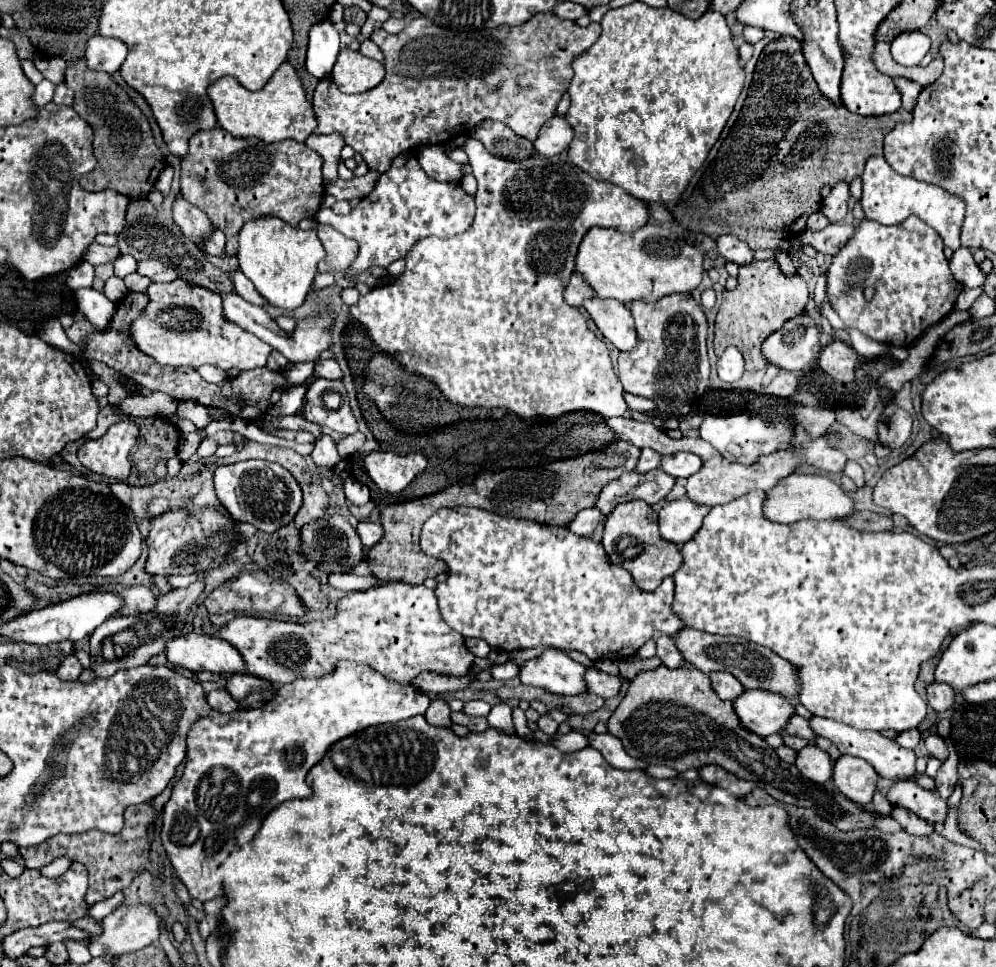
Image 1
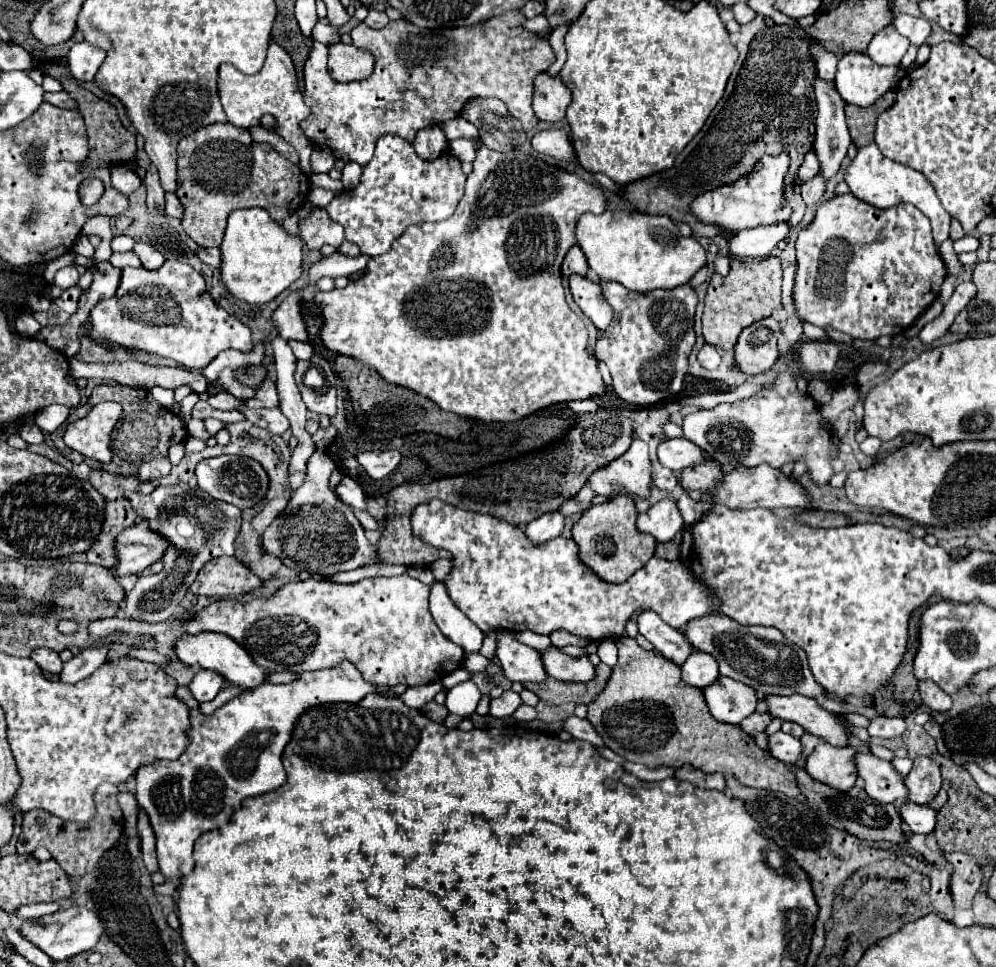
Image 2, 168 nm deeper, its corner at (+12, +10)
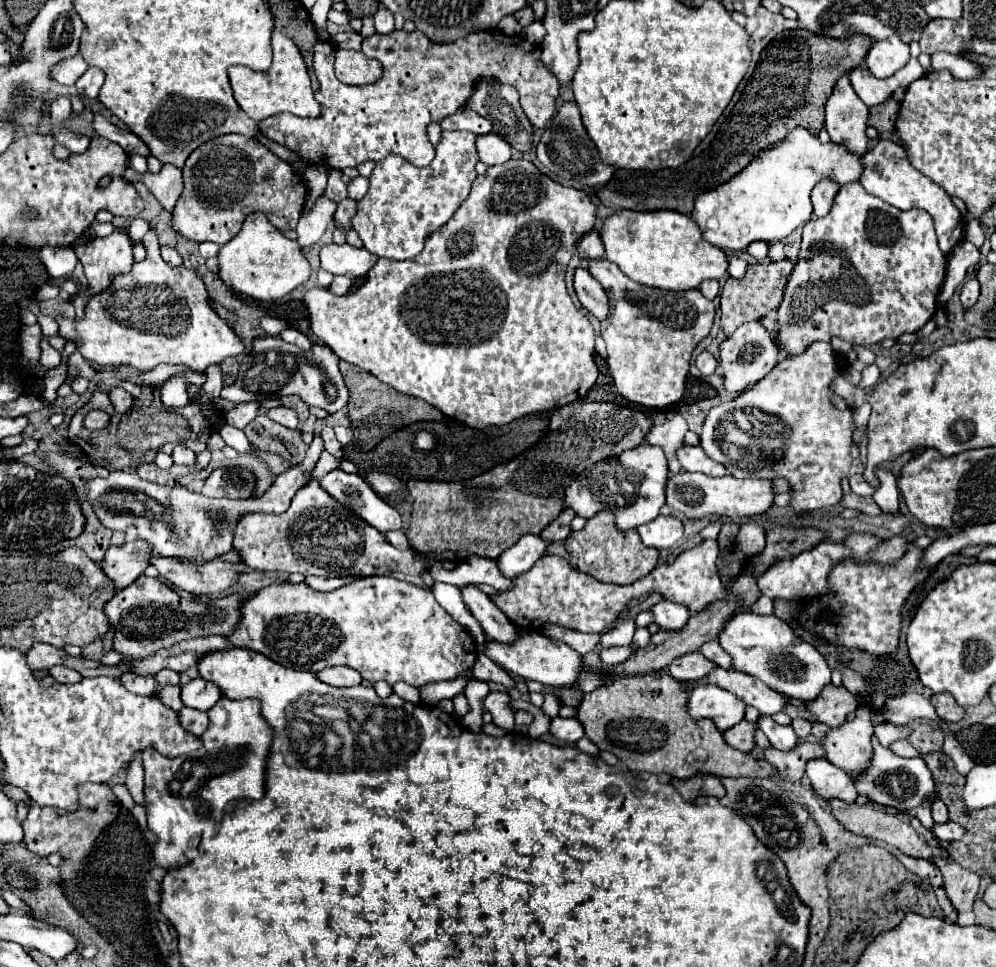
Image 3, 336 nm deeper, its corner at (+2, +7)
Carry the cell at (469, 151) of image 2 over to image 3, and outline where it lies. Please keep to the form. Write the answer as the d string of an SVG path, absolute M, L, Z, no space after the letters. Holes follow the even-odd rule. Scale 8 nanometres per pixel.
M484 134L476 140L480 160L484 164L504 164L510 160L510 144L498 134Z

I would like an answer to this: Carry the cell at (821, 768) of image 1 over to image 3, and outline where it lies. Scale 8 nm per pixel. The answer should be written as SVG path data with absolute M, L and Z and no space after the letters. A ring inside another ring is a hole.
M760 716L758 718L758 728L768 736L770 744L778 750L792 750L798 742L798 736L794 734L792 726L782 726L782 724L776 724L772 718L768 716Z

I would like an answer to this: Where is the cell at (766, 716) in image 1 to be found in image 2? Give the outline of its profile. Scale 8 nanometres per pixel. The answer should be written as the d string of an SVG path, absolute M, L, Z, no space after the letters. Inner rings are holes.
M720 677L702 691L712 717L722 723L742 723L758 705L758 693L752 687L728 677Z

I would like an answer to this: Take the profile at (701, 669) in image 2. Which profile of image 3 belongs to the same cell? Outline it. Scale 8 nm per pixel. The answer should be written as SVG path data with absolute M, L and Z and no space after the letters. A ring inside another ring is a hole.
M688 652L680 658L676 658L668 668L666 672L670 676L674 676L676 680L682 680L682 682L690 682L690 680L698 680L702 676L706 676L708 672L712 672L716 668L714 662L710 662L708 658L704 658L700 652Z

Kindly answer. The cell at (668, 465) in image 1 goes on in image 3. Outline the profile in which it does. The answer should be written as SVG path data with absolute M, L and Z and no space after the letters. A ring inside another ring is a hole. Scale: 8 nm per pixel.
M682 446L678 450L678 460L680 460L682 468L688 472L702 472L702 474L708 474L714 478L726 474L726 468L720 462L714 462L712 458L708 458L700 446L694 446L694 448Z

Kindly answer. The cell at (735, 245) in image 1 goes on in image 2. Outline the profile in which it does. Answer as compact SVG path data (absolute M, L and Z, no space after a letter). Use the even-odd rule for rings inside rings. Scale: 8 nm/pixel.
M786 221L776 223L772 227L754 227L754 229L738 231L728 239L728 255L742 257L742 259L768 257L770 251L776 247L776 243L786 239L790 231L792 231L792 225Z

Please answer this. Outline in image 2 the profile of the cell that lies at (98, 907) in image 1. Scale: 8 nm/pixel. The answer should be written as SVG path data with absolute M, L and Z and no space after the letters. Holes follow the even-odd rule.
M36 903L36 905L26 905L22 909L16 911L16 917L20 917L22 921L30 921L32 919L42 919L44 915L52 915L60 909L60 903Z

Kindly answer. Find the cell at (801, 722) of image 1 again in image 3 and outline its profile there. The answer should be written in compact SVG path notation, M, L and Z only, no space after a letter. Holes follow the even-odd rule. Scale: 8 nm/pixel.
M742 720L730 730L726 730L722 736L728 746L742 750L742 752L750 752L754 748L754 730L756 730L756 722Z

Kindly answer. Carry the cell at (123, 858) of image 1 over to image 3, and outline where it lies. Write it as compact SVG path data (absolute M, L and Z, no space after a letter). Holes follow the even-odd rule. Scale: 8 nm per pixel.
M86 782L78 786L78 804L80 806L76 812L64 812L64 810L54 810L50 806L38 806L32 802L26 818L22 820L26 848L36 856L48 856L52 852L58 852L62 858L72 858L76 862L82 862L90 854L96 836L104 830L104 826L114 822L118 814L118 800L108 784Z

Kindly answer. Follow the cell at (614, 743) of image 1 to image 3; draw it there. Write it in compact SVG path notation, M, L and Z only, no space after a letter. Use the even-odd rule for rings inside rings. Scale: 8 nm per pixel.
M560 716L552 718L548 732L562 742L578 742L584 736L582 724L576 718L560 718Z

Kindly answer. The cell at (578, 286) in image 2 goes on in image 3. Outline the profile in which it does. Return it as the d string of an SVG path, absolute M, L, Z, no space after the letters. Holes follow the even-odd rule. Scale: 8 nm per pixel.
M576 268L574 272L574 290L580 300L580 304L592 312L598 320L604 320L608 316L608 298L602 290L600 282L594 280L586 268Z

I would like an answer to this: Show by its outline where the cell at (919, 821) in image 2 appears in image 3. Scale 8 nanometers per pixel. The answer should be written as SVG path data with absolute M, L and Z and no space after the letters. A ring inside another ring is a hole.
M946 822L946 824L936 824L934 826L934 834L942 842L954 842L954 840L962 838L966 834L966 830L962 826L958 826L956 822Z

